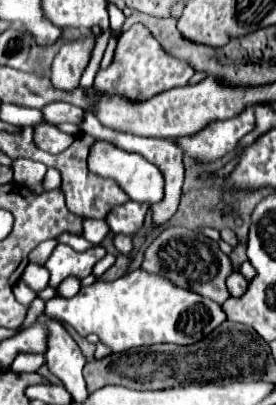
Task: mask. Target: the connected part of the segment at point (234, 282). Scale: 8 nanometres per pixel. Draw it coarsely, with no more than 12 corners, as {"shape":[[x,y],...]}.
{"shape":[[232,272],[226,286],[232,296],[242,296],[248,280],[242,272]]}

